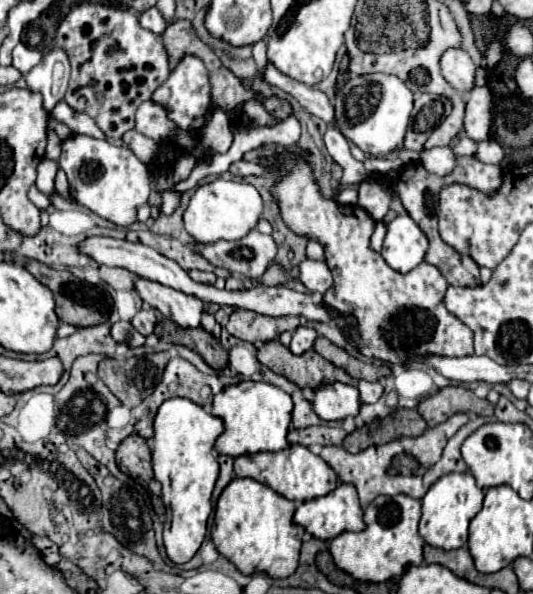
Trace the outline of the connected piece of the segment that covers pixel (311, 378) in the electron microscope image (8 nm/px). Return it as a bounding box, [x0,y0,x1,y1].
[258,341,352,387]

